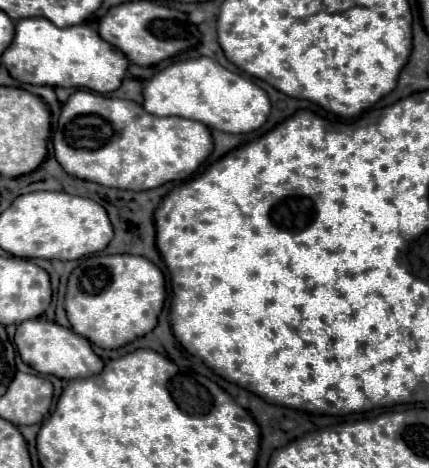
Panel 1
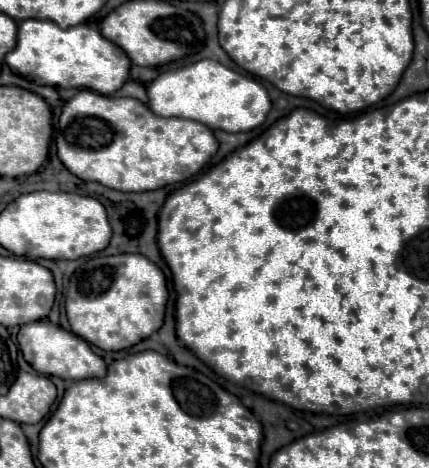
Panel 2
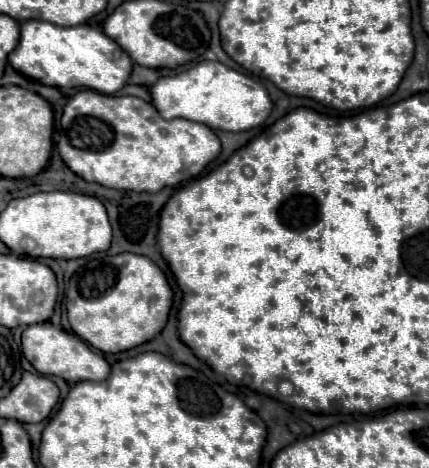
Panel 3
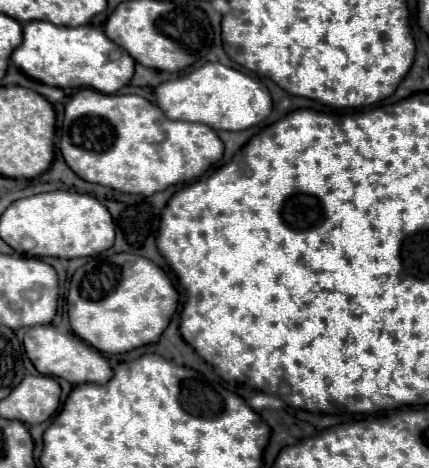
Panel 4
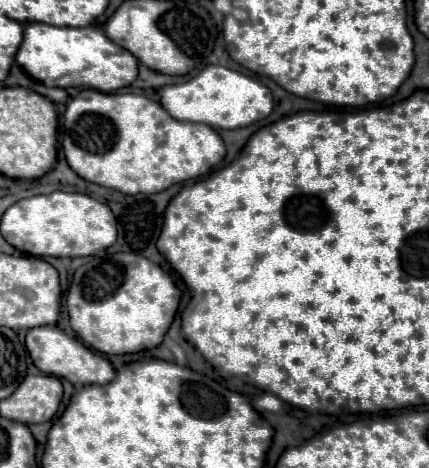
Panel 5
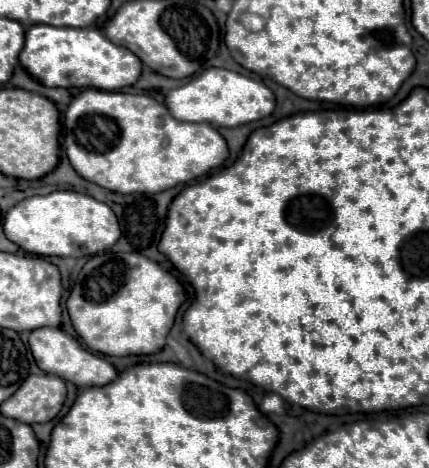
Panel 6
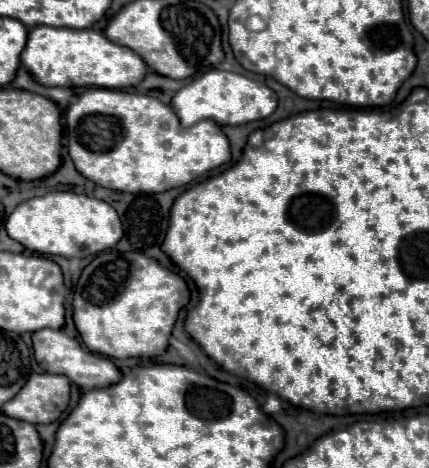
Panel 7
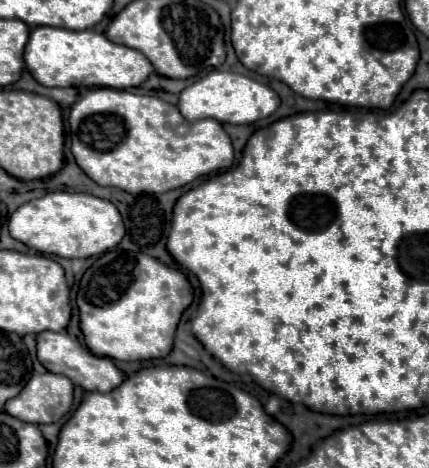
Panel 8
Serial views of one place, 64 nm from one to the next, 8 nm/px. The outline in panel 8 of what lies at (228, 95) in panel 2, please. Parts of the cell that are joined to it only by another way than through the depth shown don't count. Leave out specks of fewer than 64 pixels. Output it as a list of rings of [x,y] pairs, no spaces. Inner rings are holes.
[[[212,70],[204,78],[196,80],[188,88],[184,88],[178,96],[178,110],[184,116],[184,120],[196,122],[202,118],[214,118],[218,122],[228,122],[228,124],[252,124],[260,118],[270,116],[280,104],[278,94],[266,86],[260,84],[248,76],[234,74],[234,72],[220,72]]]

